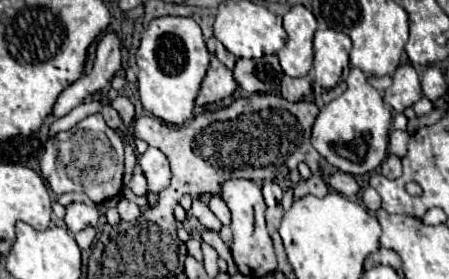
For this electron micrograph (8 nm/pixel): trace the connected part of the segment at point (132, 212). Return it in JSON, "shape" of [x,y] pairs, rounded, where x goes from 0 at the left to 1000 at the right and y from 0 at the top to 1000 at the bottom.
{"shape":[[[272,713],[272,720],[263,728],[263,763],[267,763],[267,778],[272,778],[276,792],[303,792],[303,785],[312,778],[312,742],[307,742],[303,728],[294,728],[294,720]]]}

